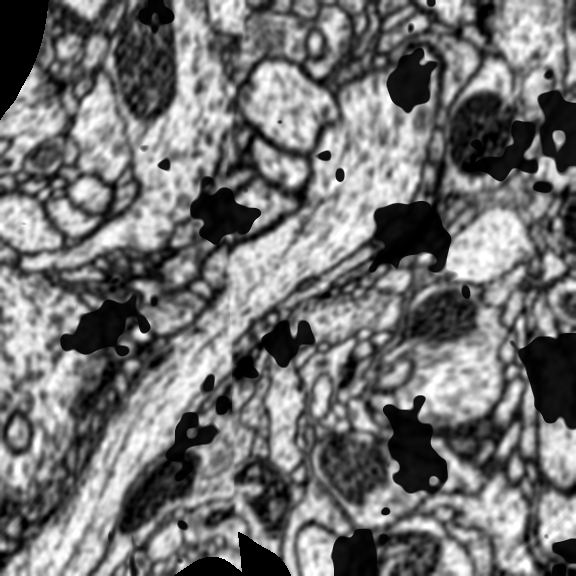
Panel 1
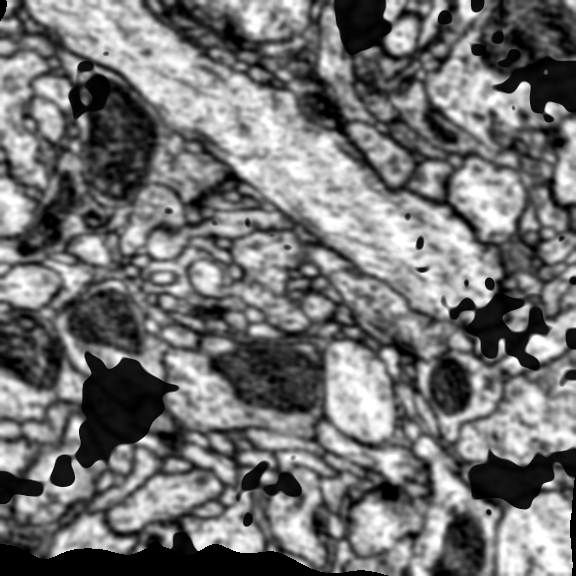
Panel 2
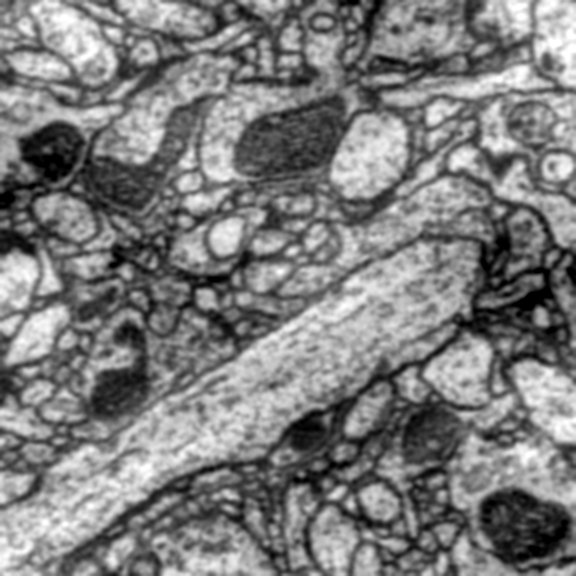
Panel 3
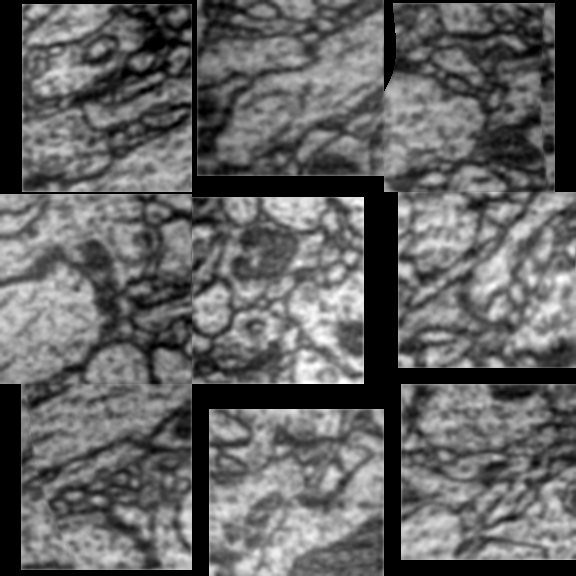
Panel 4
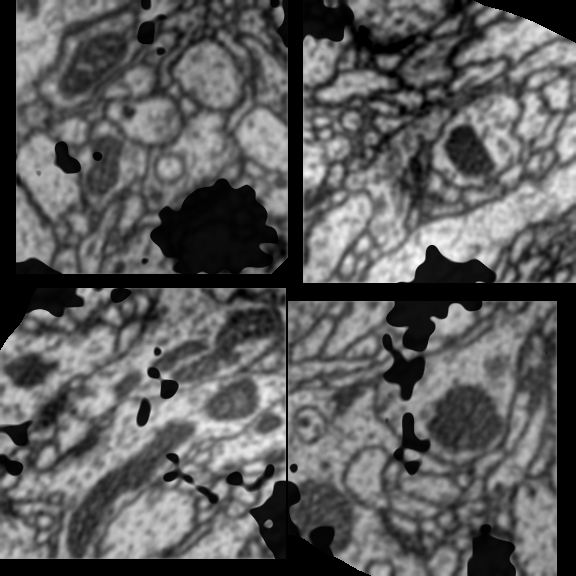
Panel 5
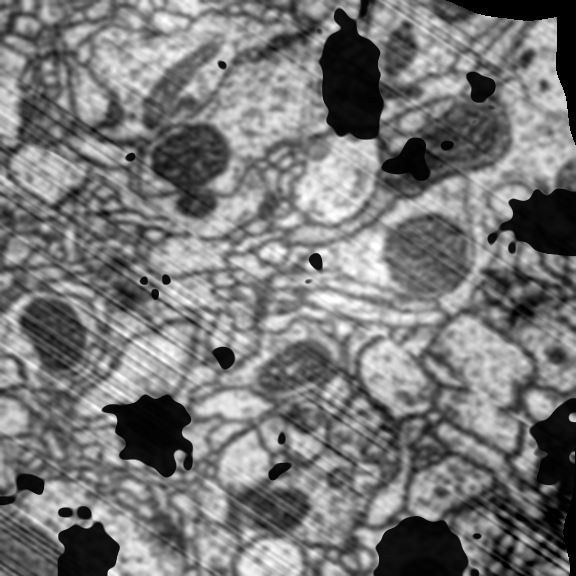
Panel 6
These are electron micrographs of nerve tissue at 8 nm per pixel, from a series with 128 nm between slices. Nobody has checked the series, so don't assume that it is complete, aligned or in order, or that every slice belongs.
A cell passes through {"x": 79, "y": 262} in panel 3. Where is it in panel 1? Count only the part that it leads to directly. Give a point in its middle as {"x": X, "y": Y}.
{"x": 284, "y": 398}

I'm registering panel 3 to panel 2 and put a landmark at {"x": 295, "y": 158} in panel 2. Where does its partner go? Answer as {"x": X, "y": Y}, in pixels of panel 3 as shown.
{"x": 287, "y": 383}

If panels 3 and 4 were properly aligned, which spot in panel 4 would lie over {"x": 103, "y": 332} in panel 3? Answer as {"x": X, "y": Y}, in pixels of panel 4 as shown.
{"x": 532, "y": 304}

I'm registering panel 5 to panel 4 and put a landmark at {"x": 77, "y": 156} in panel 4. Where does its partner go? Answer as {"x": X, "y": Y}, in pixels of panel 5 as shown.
{"x": 398, "y": 209}

